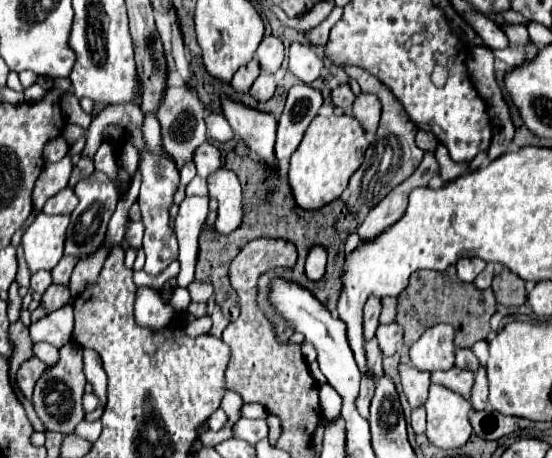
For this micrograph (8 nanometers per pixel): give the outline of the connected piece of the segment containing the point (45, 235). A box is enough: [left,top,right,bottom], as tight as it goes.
[22,212,70,272]

